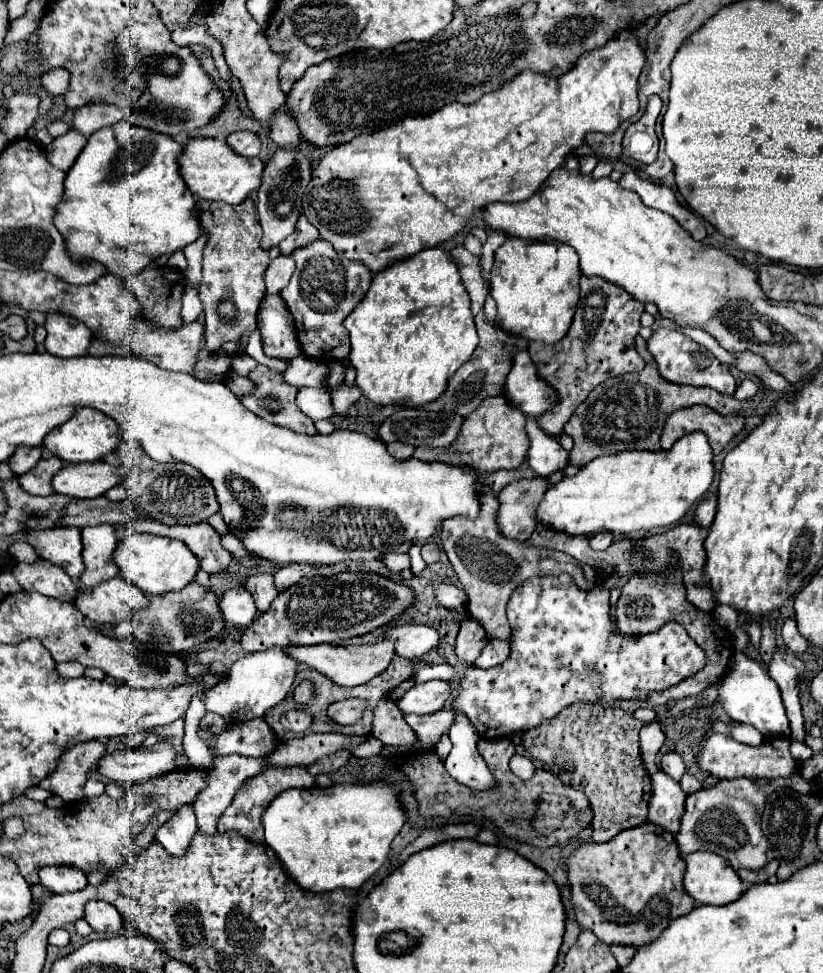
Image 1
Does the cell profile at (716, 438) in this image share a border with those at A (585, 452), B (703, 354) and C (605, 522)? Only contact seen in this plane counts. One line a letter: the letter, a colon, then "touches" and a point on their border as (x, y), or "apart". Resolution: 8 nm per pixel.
A: touches (690, 406)
B: apart
C: touches (692, 432)

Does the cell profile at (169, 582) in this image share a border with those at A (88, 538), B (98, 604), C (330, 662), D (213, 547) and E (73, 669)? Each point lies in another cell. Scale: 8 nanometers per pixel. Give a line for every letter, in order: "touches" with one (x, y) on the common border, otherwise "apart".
A: touches (113, 557)
B: touches (133, 584)
C: apart
D: touches (173, 538)
E: apart

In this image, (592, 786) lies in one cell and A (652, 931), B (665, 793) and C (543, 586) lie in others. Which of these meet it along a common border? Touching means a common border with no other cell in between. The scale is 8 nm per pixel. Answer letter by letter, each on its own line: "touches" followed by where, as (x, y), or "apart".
A: touches (619, 833)
B: touches (651, 798)
C: touches (559, 712)

